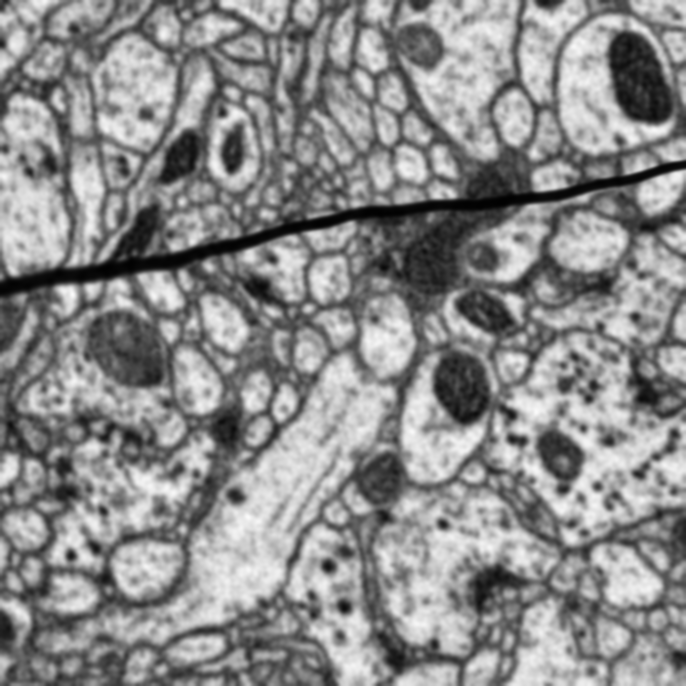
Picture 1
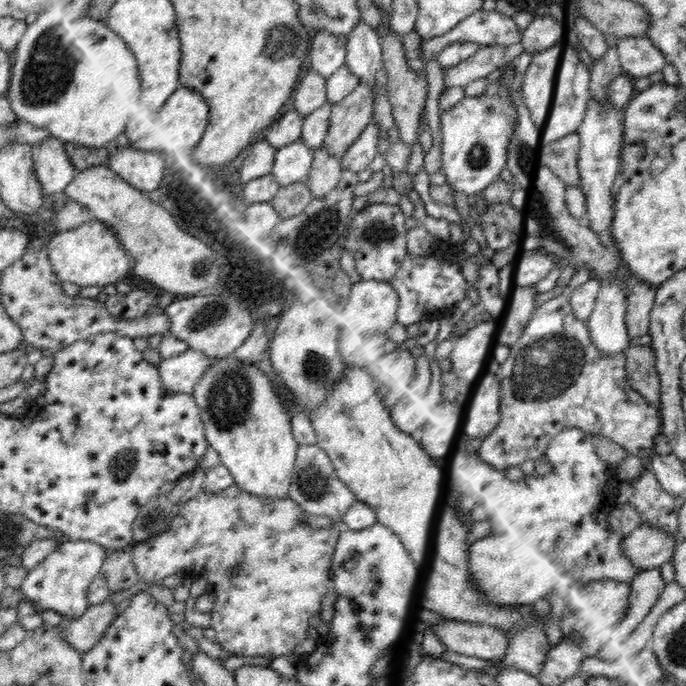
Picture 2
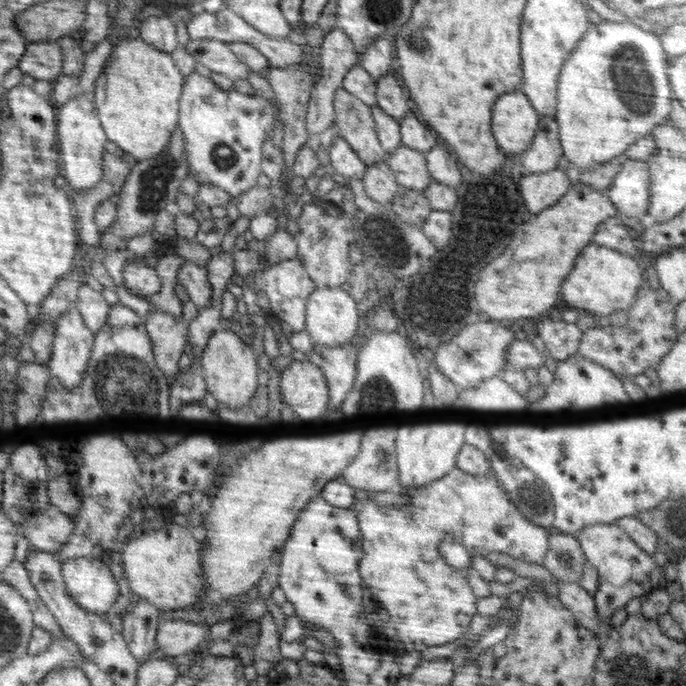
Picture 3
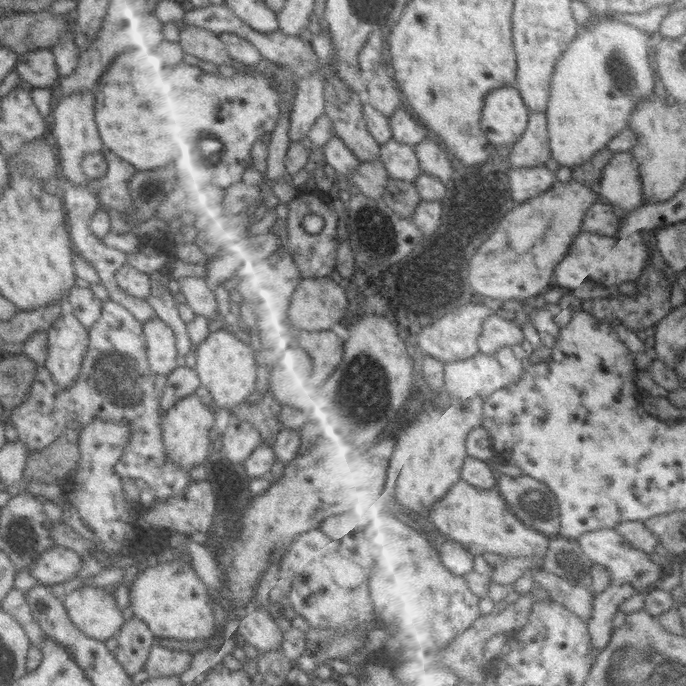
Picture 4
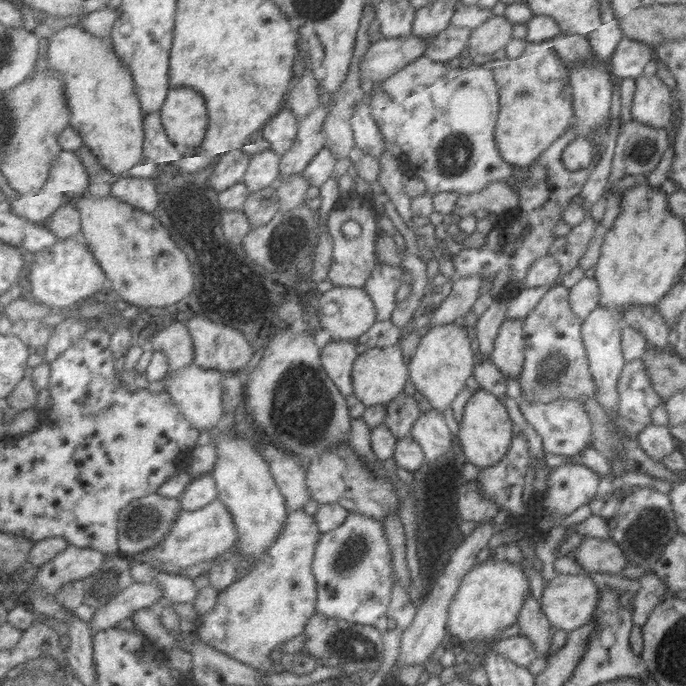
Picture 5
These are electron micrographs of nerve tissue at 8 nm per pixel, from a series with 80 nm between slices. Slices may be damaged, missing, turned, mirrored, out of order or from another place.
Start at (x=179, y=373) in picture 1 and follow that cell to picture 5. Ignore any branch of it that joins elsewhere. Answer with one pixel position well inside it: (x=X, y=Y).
(x=485, y=432)

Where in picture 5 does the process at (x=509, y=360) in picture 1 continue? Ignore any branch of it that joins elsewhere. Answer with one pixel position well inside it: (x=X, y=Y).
(x=196, y=392)

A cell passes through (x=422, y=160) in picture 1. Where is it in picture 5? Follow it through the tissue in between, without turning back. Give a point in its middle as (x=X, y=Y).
(x=262, y=171)

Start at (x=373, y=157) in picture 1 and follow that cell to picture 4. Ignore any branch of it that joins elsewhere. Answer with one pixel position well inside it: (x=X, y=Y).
(x=370, y=179)

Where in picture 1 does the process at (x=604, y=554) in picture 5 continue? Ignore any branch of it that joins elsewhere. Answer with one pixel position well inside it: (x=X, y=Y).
(x=28, y=531)

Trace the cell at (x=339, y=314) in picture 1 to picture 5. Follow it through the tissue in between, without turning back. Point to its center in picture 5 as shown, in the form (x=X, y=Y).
(x=337, y=357)

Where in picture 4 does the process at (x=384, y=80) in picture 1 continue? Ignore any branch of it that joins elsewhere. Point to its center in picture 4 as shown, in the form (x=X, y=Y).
(x=383, y=95)

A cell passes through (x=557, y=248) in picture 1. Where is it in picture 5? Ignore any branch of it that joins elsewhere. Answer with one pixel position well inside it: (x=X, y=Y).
(x=60, y=275)

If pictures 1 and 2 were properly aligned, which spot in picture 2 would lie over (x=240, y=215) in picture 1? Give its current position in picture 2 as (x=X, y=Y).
(x=467, y=209)

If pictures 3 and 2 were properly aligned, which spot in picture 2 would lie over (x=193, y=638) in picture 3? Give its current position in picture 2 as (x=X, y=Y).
(x=468, y=640)

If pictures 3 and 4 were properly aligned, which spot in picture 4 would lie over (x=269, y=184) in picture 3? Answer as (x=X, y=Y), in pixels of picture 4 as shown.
(x=259, y=176)

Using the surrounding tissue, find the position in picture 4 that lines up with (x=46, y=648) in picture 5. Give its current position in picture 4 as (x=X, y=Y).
(x=630, y=630)

